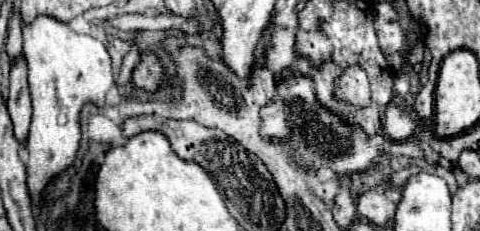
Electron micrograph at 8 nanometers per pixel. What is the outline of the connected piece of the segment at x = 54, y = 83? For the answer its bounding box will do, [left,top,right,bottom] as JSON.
[23,17,115,215]

